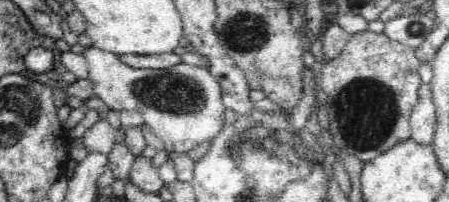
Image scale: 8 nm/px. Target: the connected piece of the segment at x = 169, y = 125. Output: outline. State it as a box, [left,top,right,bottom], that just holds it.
[84,46,225,159]

